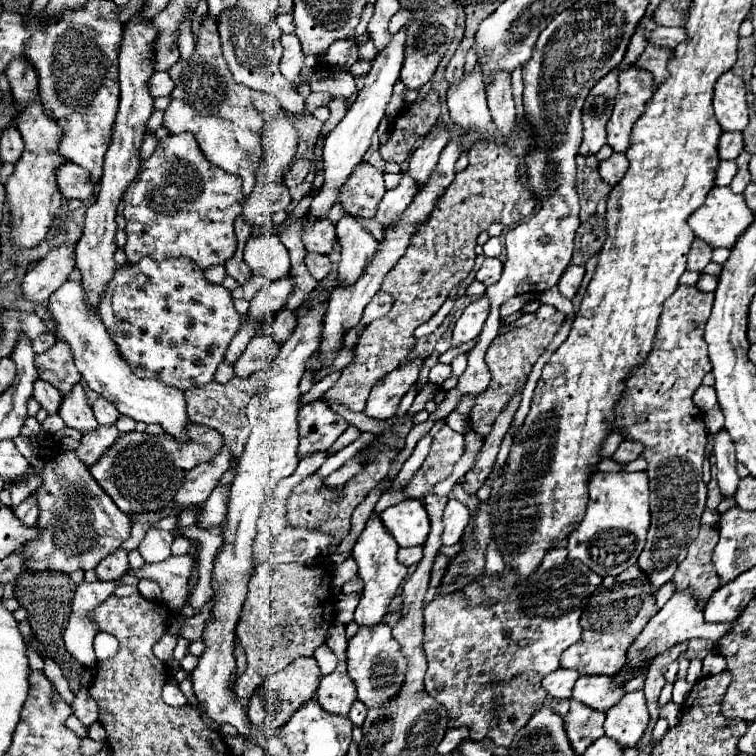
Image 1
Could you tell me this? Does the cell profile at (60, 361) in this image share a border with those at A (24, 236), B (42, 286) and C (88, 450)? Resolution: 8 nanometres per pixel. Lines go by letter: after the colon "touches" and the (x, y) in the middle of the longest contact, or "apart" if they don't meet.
A: apart
B: apart
C: apart

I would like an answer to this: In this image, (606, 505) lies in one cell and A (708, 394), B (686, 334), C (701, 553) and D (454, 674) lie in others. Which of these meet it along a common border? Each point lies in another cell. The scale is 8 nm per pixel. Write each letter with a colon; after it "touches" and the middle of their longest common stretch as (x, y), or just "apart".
A: apart
B: touches (648, 508)
C: apart
D: touches (584, 564)

